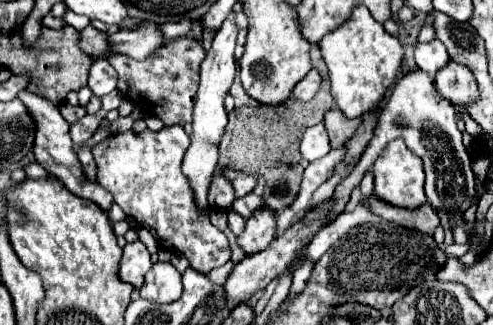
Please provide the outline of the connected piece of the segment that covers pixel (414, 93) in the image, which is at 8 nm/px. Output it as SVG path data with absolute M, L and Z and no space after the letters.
M422 70L406 72L398 78L398 82L392 86L390 98L386 106L380 112L374 138L366 146L364 156L356 164L356 168L346 176L336 188L334 188L334 202L338 202L338 216L344 212L350 192L360 180L364 178L364 172L374 164L382 148L392 142L394 138L402 138L406 146L422 158L424 172L426 172L426 198L434 208L444 208L446 212L454 210L466 210L472 204L472 198L476 194L474 190L474 174L472 174L472 160L462 144L462 132L456 126L456 110L450 102L446 102L438 90L434 90L434 78Z

